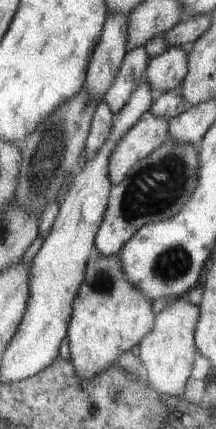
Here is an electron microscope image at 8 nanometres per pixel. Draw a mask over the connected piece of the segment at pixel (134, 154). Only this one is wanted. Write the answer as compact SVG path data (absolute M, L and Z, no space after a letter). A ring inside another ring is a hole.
M169 91L168 93L155 96L148 114L121 137L111 155L109 174L113 185L120 185L128 177L128 174L137 162L147 158L167 143L169 134L168 124L170 120L177 118L177 116L186 111L185 106L186 102L179 91Z

